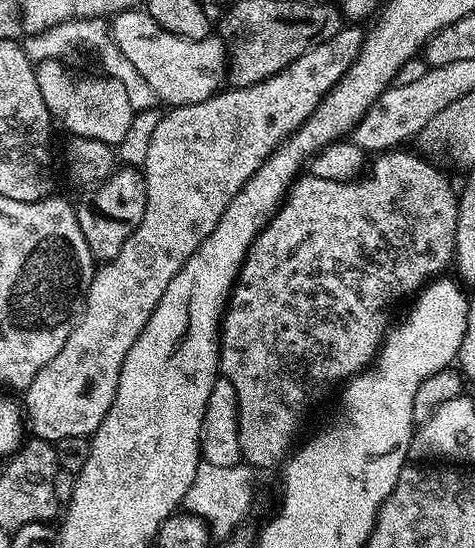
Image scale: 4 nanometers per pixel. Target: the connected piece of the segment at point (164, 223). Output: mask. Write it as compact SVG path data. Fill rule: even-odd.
M342 25L331 40L323 40L323 44L303 52L299 60L287 64L287 68L259 84L225 88L225 91L222 89L201 102L174 105L169 110L170 114L162 113L159 124L155 124L155 132L151 132L151 144L143 167L147 196L143 220L139 228L131 232L123 248L119 248L119 256L96 267L79 324L71 336L67 336L59 356L42 368L23 391L23 417L32 437L52 443L68 437L89 438L99 424L103 424L103 416L107 416L115 400L123 360L155 312L163 292L167 292L167 284L175 280L179 268L183 268L199 244L211 236L235 192L239 192L239 188L247 184L249 177L273 155L273 151L313 115L333 85L355 64L366 35L366 31L357 26L360 25Z

